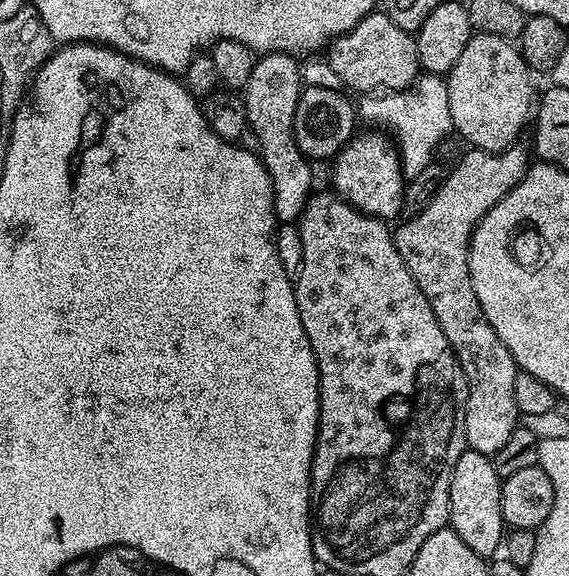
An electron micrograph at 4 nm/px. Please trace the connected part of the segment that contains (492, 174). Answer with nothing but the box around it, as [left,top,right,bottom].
[394,147,532,455]

